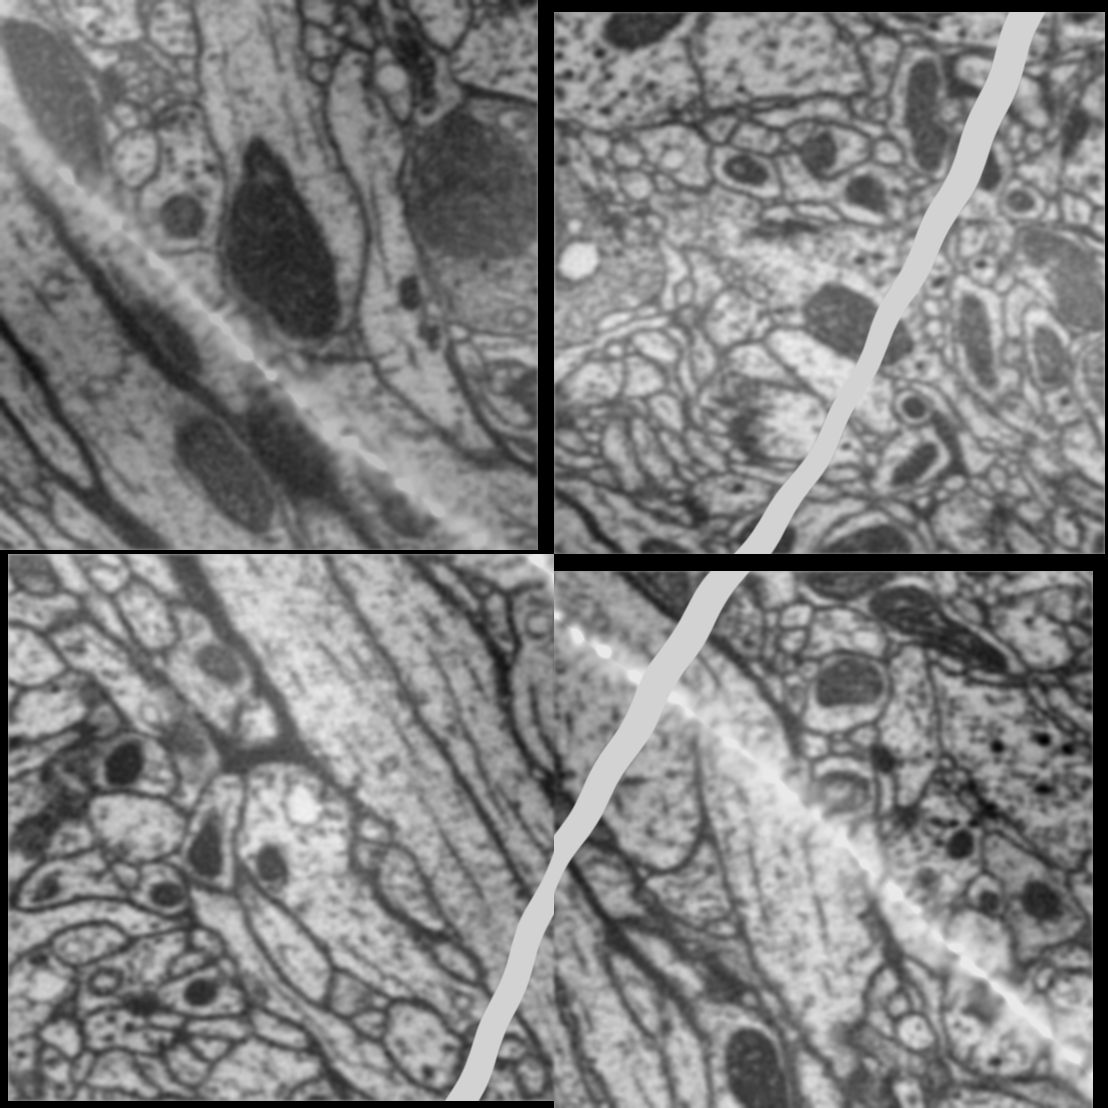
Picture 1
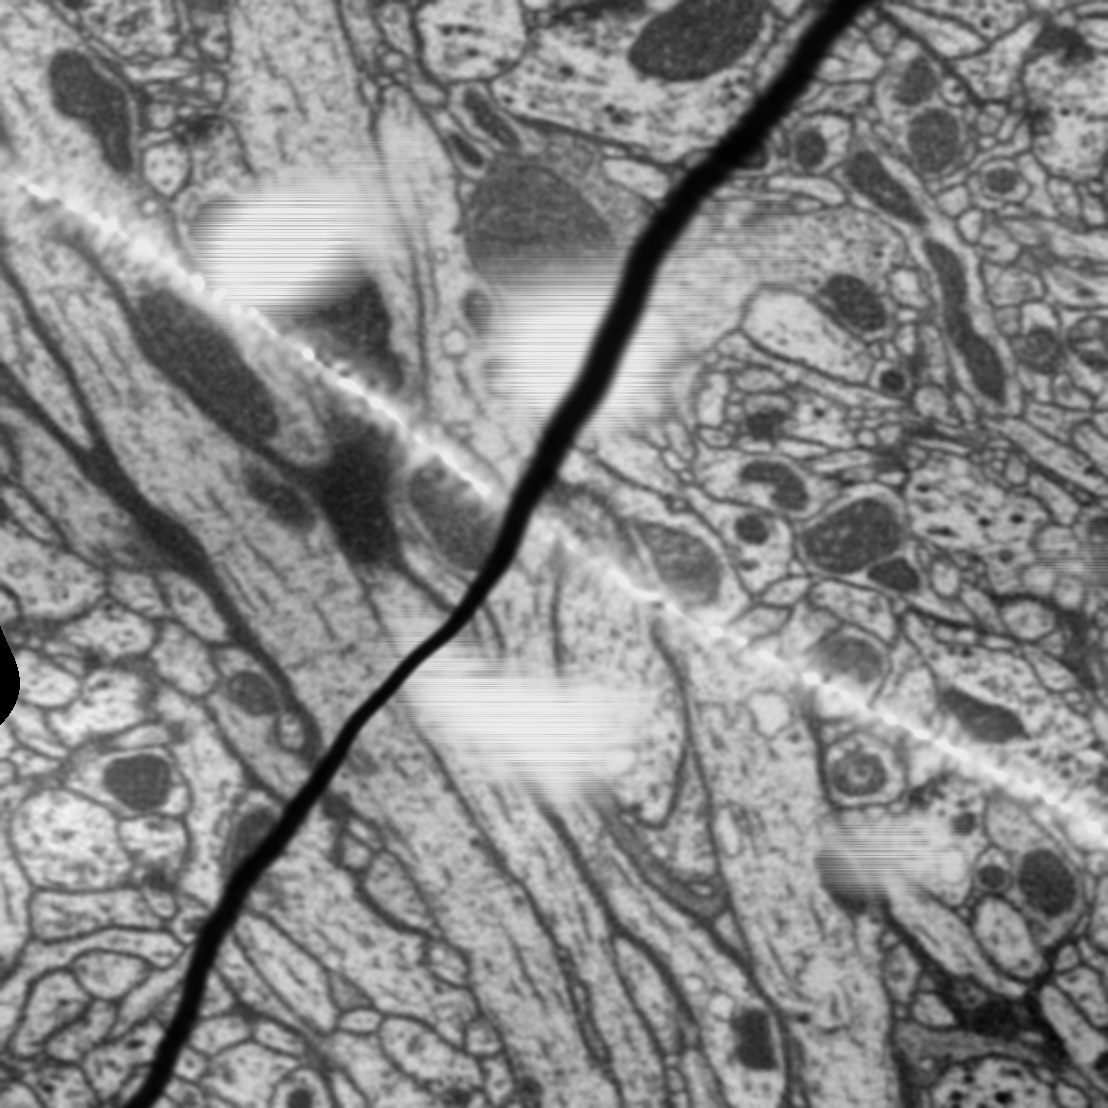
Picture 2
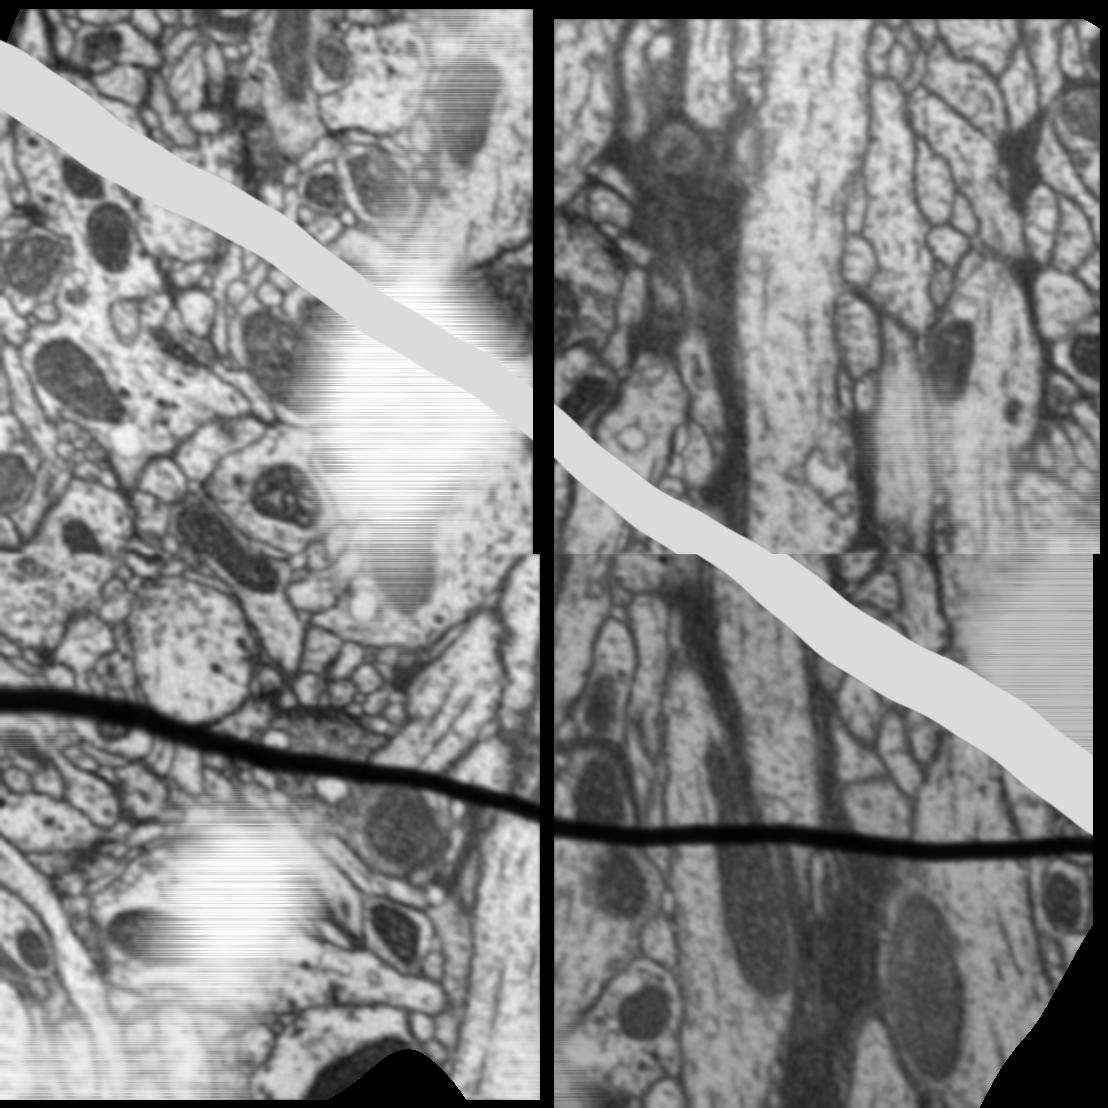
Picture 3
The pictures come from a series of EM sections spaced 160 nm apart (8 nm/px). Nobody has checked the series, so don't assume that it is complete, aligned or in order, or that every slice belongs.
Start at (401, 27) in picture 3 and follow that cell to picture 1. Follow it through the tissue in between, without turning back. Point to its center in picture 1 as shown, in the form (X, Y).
(936, 870)

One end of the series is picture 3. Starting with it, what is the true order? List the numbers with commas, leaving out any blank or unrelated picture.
3, 2, 1

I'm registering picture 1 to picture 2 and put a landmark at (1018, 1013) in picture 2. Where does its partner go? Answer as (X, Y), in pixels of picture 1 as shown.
(1028, 1040)

